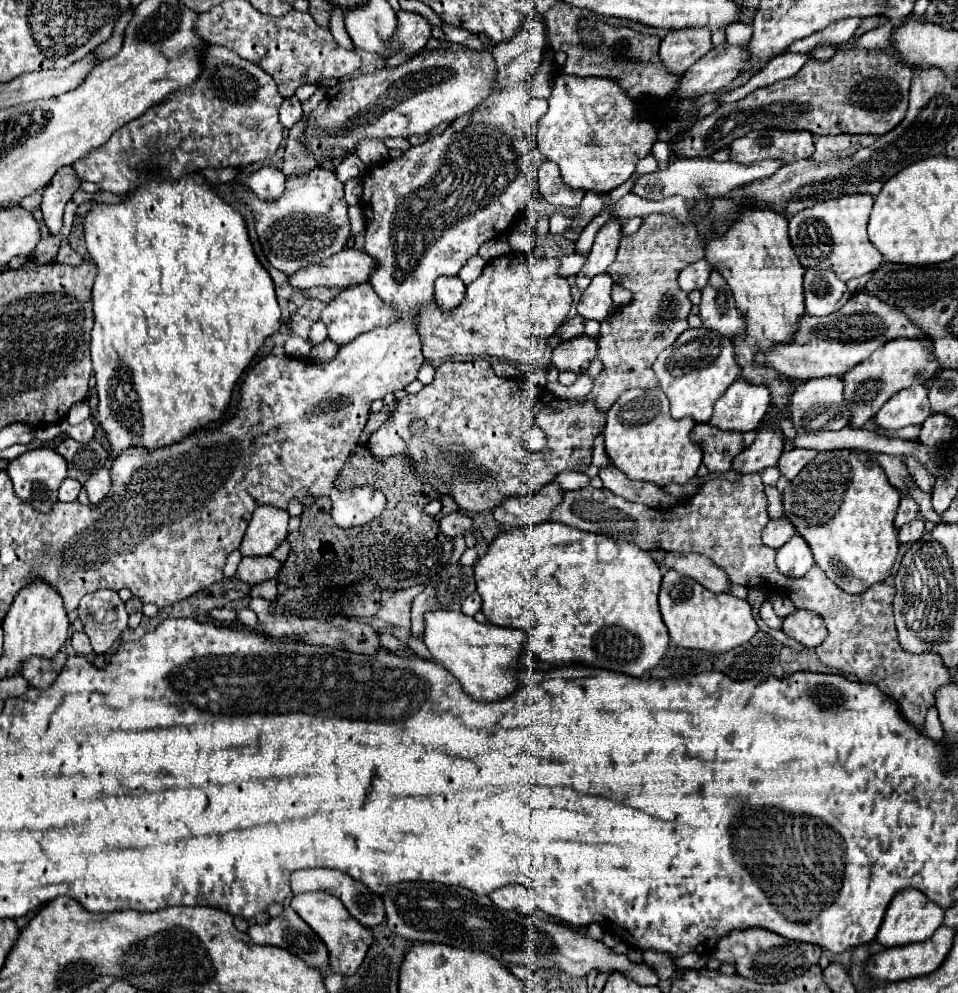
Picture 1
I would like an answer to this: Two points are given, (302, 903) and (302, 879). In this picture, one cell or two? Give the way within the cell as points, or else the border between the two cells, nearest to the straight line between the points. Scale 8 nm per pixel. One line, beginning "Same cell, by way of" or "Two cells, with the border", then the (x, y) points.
Two cells, with the border (292, 895), (305, 892), (328, 892), (341, 900), (353, 918), (356, 918), (363, 926), (372, 929)

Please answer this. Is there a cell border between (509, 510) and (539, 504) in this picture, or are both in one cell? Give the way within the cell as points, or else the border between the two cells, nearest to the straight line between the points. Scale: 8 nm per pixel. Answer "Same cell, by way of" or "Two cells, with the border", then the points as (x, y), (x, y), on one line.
Same cell, by way of (517, 510)

